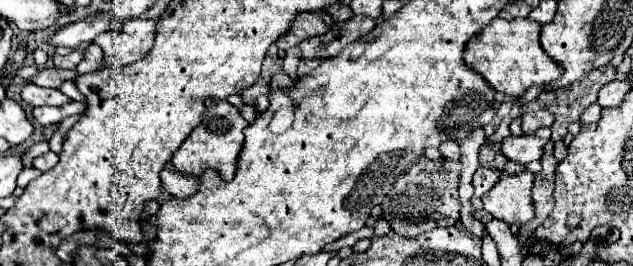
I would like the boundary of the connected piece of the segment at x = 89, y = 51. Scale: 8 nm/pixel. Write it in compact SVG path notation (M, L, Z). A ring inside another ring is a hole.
M91 43L87 49L85 49L85 57L81 59L81 63L77 65L77 71L79 73L91 73L91 71L97 71L103 67L103 57L105 57L105 51L97 45L97 43Z

